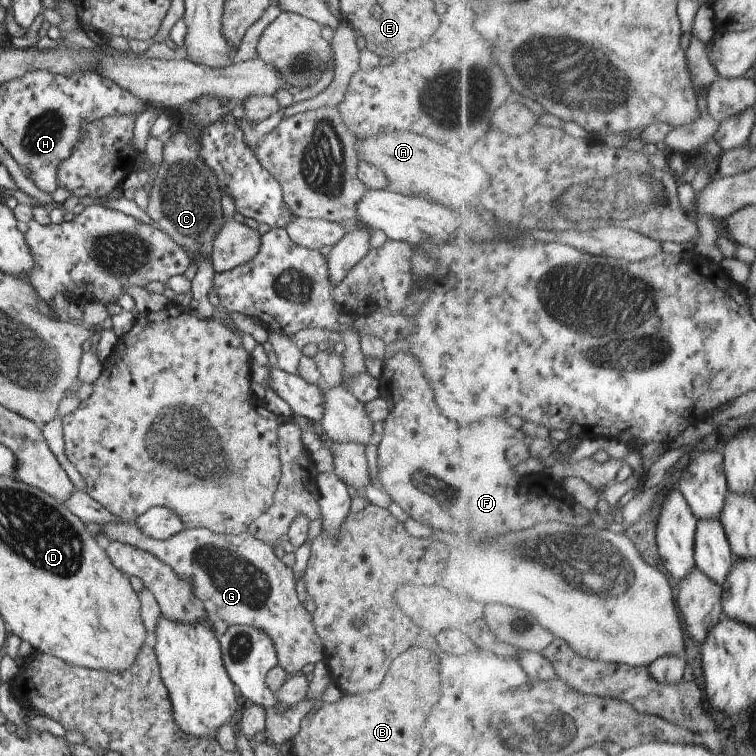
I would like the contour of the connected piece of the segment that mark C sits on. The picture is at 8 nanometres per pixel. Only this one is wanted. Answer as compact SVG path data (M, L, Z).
M199 96L186 104L189 104L189 116L193 118L195 124L189 130L177 130L175 134L170 132L164 137L161 164L155 172L155 178L151 180L145 211L159 226L159 230L184 249L189 255L190 262L197 266L195 256L203 254L205 258L210 258L213 238L225 224L219 202L221 199L219 184L211 168L199 156L197 132L203 126L209 126L215 120L223 118L225 114L231 115L233 105L223 104L221 100L209 96Z

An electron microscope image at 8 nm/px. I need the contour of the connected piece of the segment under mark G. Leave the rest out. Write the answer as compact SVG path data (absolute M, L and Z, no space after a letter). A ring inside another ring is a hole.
M113 519L111 523L100 526L98 534L102 534L109 541L117 540L121 544L129 544L150 552L163 564L169 566L179 580L190 583L193 594L204 607L205 612L214 619L223 620L228 625L253 626L265 632L273 644L278 665L288 676L300 674L305 664L315 664L323 660L323 645L313 628L312 616L299 604L295 595L291 568L285 566L281 559L275 556L270 545L257 540L248 531L236 535L223 535L211 532L207 528L187 528L171 538L159 540L145 536L135 525L119 524Z

